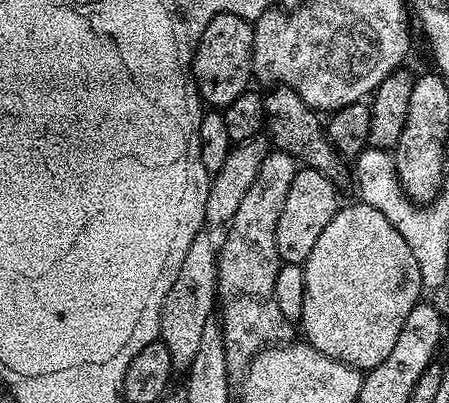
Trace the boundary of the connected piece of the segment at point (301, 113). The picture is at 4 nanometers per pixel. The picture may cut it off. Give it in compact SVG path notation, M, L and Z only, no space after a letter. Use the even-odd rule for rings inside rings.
M283 86L269 87L263 97L266 136L271 147L276 150L283 149L305 168L313 168L333 178L339 177L342 160L336 147L328 141L328 133L322 120L319 120L321 117L317 109L302 102L302 98L294 94L294 90Z

